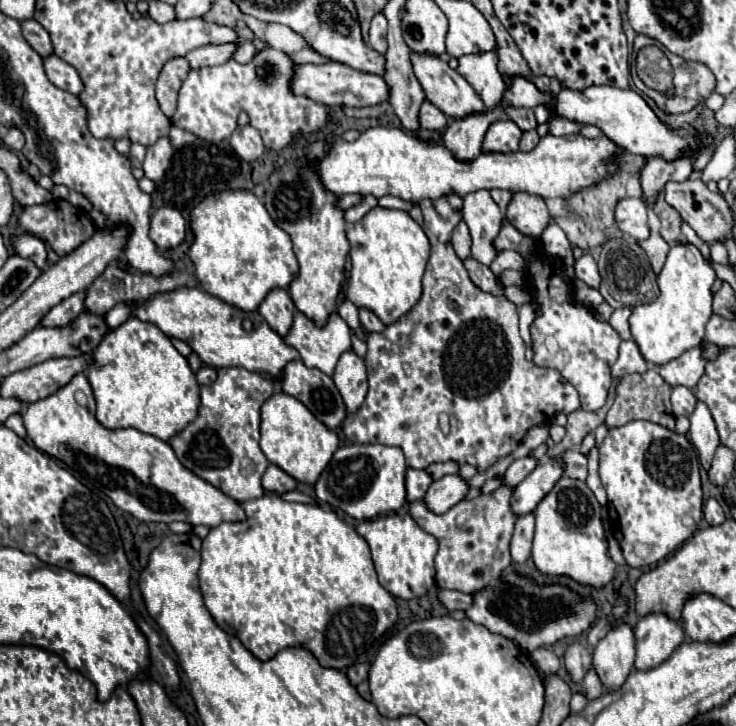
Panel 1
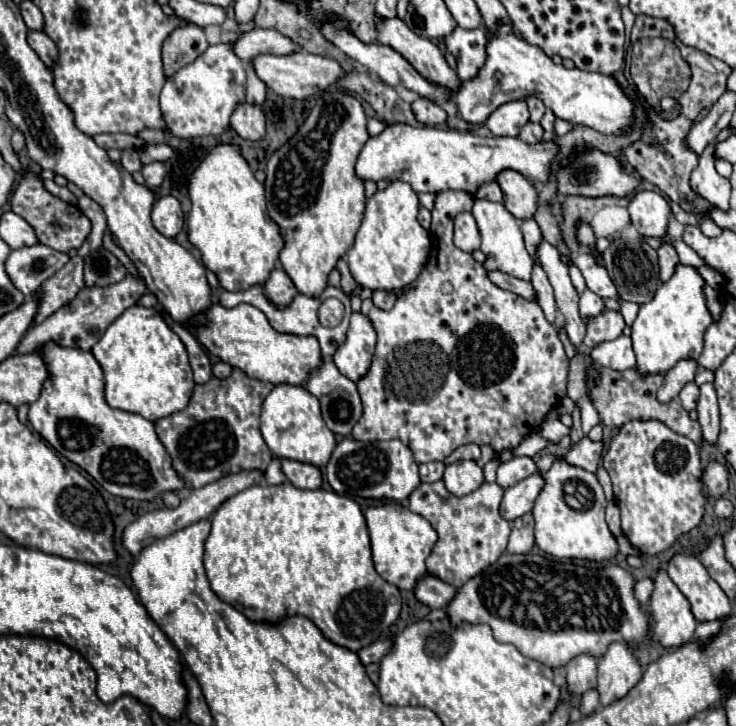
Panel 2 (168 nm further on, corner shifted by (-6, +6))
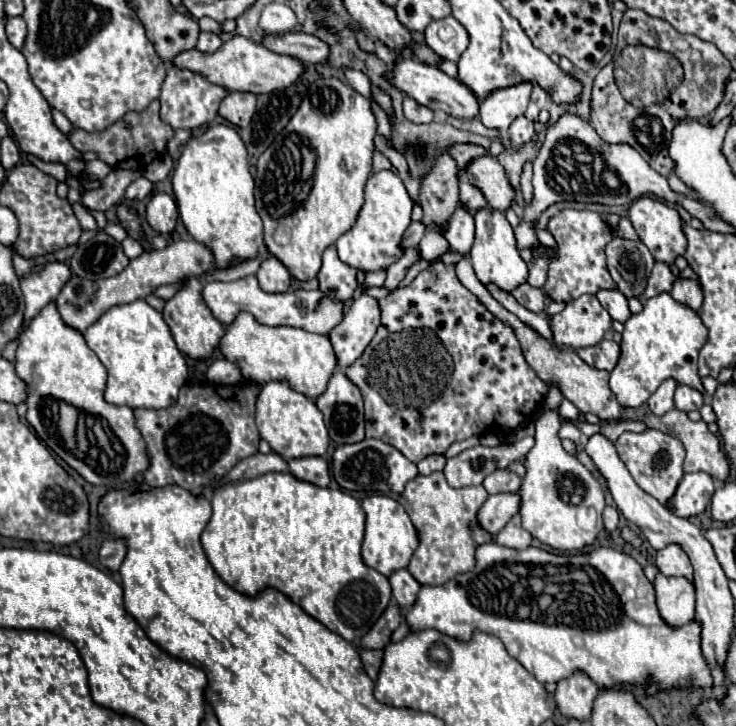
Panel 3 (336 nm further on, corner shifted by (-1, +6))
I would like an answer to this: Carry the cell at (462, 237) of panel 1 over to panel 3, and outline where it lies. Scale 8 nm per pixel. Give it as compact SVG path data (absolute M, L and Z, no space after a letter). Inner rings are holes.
M459 206L451 220L447 222L447 230L445 230L445 238L449 242L449 246L459 252L459 254L467 254L475 242L475 224L473 224L473 216Z

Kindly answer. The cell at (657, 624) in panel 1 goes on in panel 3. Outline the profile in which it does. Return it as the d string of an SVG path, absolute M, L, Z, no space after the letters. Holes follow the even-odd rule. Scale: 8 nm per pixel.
M659 572L653 584L655 584L655 594L657 594L659 614L669 626L685 626L687 622L691 622L695 618L695 586L693 586L693 582L689 582L687 578L669 578Z

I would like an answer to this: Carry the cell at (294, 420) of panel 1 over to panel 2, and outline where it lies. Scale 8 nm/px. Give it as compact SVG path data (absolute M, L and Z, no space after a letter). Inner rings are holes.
M292 384L274 386L274 390L264 400L260 422L262 422L264 442L278 458L290 458L304 464L312 464L316 468L324 468L336 446L334 432L322 420L318 398L314 398L302 386L292 386Z

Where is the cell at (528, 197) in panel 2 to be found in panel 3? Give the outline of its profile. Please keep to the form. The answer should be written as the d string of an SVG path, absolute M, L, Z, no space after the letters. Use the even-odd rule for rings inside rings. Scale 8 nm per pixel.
M481 156L481 158L473 158L473 162L469 162L469 170L465 170L467 180L479 188L487 200L489 206L493 206L495 210L507 210L513 202L513 188L505 176L503 166L491 158L491 156Z

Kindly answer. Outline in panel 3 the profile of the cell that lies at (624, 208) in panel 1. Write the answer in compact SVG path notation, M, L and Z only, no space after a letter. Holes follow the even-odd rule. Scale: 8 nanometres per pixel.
M643 196L643 198L637 198L631 204L631 208L629 208L629 220L631 220L631 224L633 224L639 240L651 250L653 258L657 262L665 262L671 268L675 268L675 258L683 256L685 254L685 246L687 246L687 238L685 238L685 232L683 232L683 222L681 222L677 210L669 208L667 204L659 202L657 198Z

